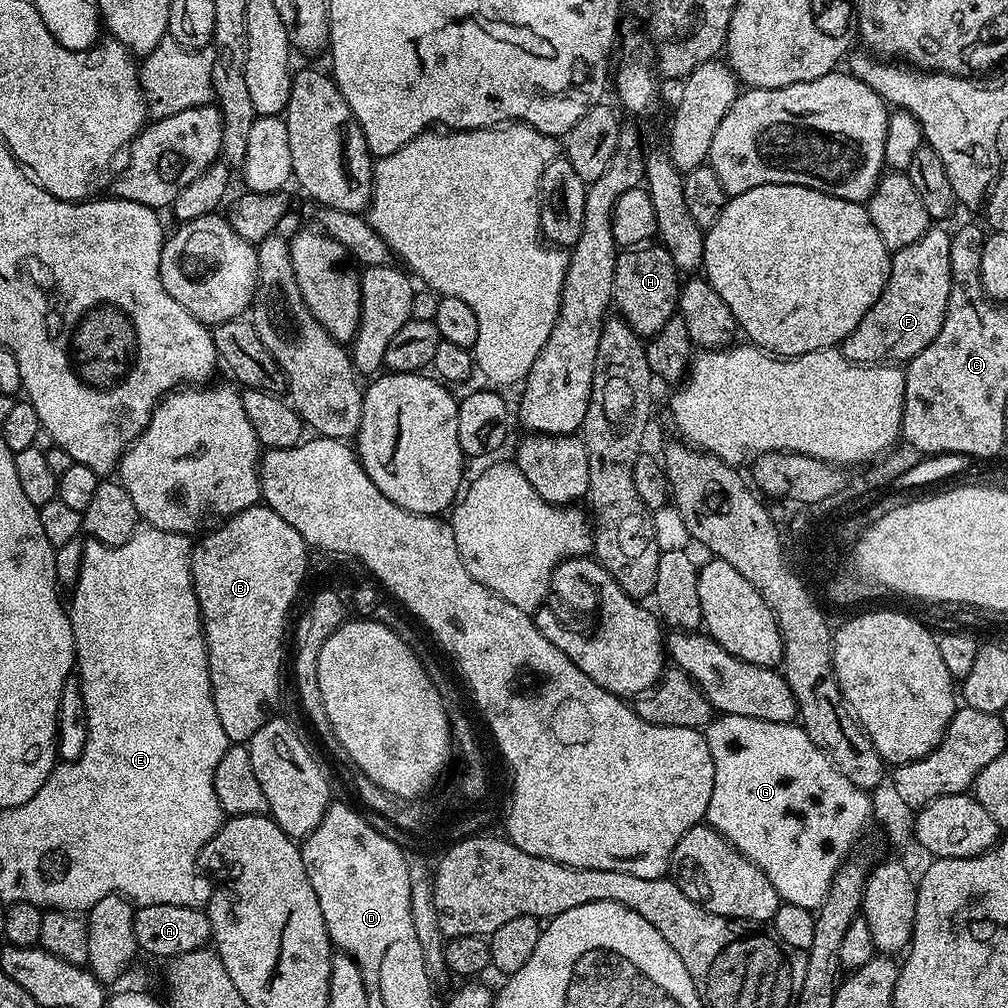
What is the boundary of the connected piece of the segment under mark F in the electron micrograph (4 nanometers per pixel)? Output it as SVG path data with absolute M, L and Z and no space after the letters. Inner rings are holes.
M930 226L918 242L891 253L890 274L878 302L866 310L866 318L844 340L842 351L847 360L855 364L907 362L936 337L950 302L951 241L949 229Z

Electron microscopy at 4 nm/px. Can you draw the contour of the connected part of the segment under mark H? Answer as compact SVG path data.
M645 242L628 246L616 257L612 304L620 307L617 308L619 315L640 337L651 338L666 326L672 316L677 315L681 283L681 273L676 271L674 258L666 254L663 244Z

